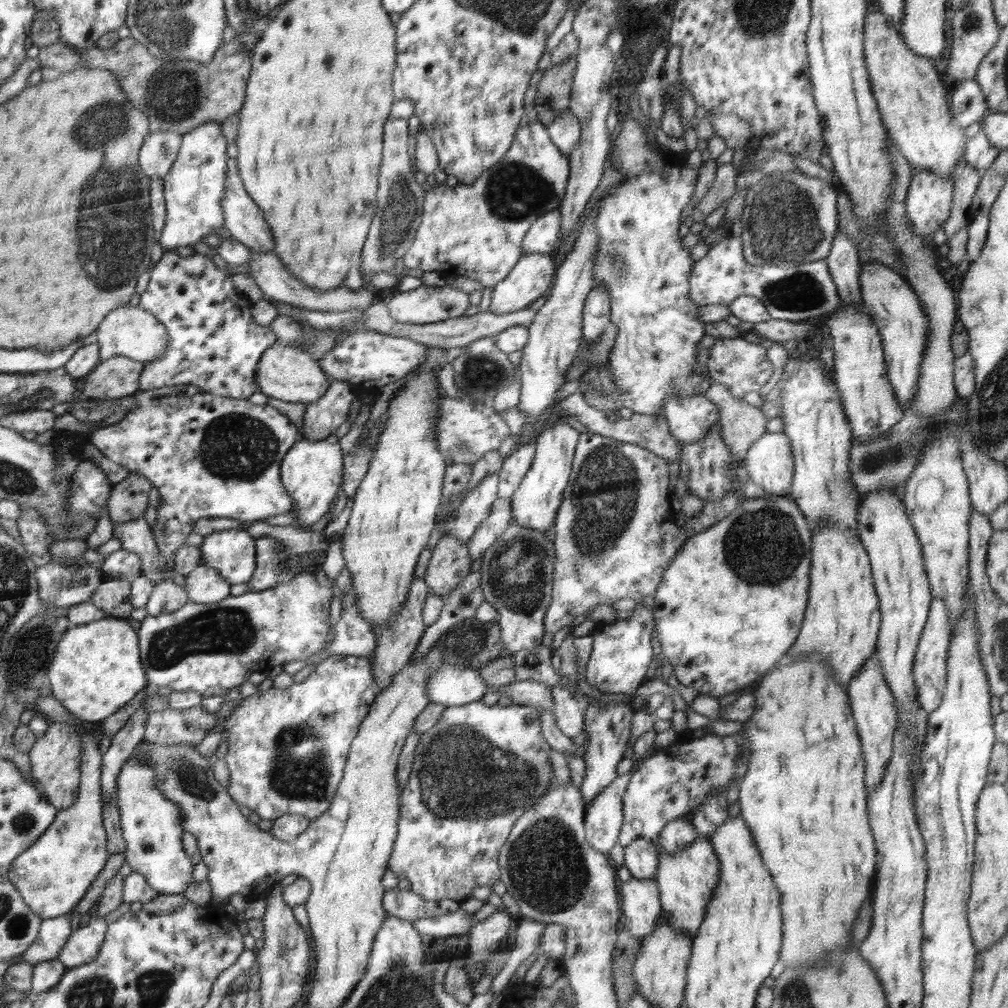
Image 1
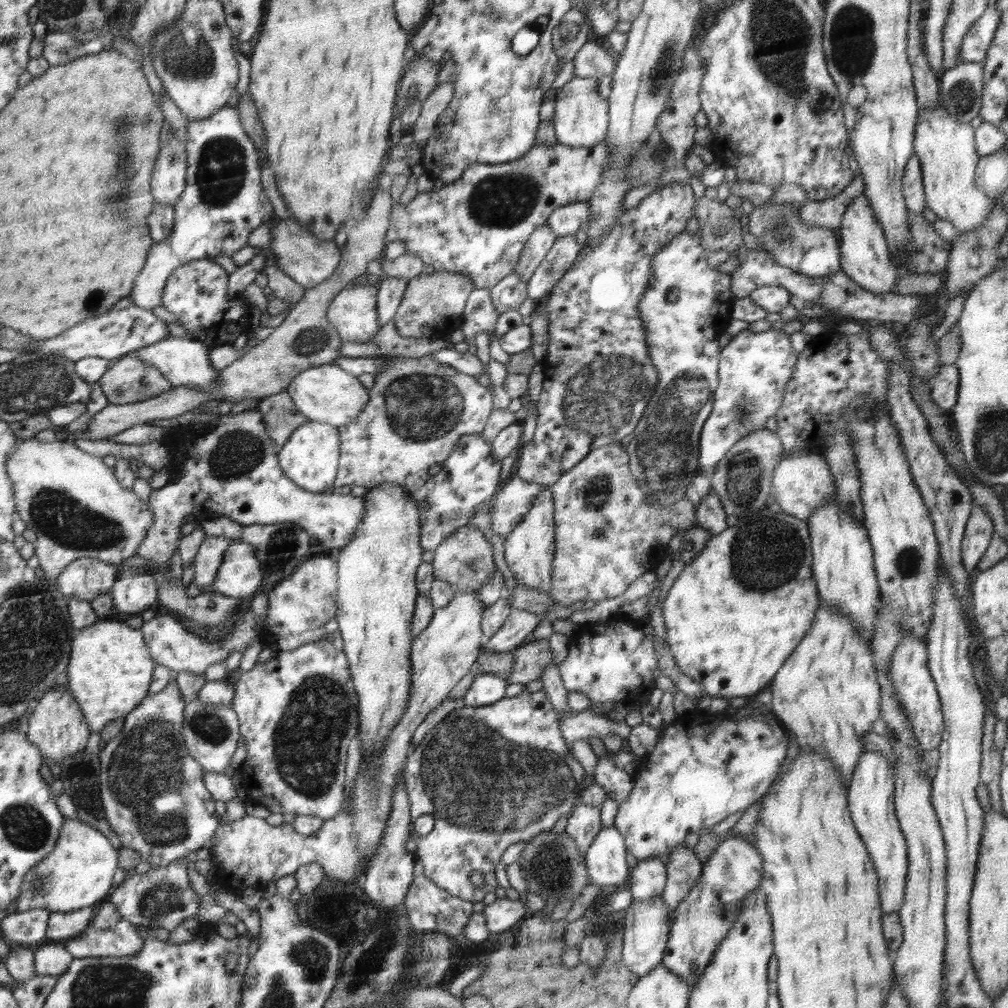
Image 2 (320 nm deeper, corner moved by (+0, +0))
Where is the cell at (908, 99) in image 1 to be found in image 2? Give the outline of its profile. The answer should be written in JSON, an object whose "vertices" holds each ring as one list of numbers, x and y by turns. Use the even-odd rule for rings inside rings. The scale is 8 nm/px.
{"vertices":[[934,105,932,109,918,108,913,152,919,158,922,170,926,206,937,218,948,220,957,232,951,243,957,243,958,233,974,230,989,216,994,199,975,184,975,171,980,156,975,148,975,128,960,123,948,115,948,110]]}

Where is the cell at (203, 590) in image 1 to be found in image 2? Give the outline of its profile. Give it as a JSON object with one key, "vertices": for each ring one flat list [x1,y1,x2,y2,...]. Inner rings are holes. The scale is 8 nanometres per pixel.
{"vertices":[[206,537,202,541,194,560,195,577,192,582,200,586,202,592,211,592,224,552,233,541,230,537]]}

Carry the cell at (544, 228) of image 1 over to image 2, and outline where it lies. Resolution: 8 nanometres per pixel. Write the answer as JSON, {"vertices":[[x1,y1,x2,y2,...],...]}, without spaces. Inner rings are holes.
{"vertices":[[587,201,568,203,554,209,546,224,557,238,567,234,577,234,581,232,584,224,589,221,589,214,590,207]]}

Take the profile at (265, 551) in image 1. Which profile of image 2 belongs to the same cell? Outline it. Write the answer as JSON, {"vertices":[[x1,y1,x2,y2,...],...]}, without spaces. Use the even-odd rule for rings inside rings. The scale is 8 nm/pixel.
{"vertices":[[281,522,274,524,251,524,244,526,240,531,238,540,251,544,256,558,260,561,260,570,262,571,262,592,268,594,272,589,277,588,281,580,288,579,294,571,302,564,302,556,308,554,308,534,306,529,302,534,288,534,286,524]]}

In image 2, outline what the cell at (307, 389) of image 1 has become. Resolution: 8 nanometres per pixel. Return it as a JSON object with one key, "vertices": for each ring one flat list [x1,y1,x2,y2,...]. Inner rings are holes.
{"vertices":[[333,362,303,370,290,380,286,392,294,399,298,410,309,417,310,421,328,423,335,427,344,427,353,422,365,410,370,399,369,390,359,382,358,377,348,374]]}

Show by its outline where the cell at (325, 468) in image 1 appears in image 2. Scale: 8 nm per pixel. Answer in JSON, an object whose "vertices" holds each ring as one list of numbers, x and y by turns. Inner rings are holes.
{"vertices":[[309,421,305,425,299,426,288,442,279,447,277,459,280,461,282,472,289,476,303,489,310,492,321,493,328,490,334,482,336,470,339,470,338,464,338,446,341,446,341,440,338,440,339,430,328,423]]}

